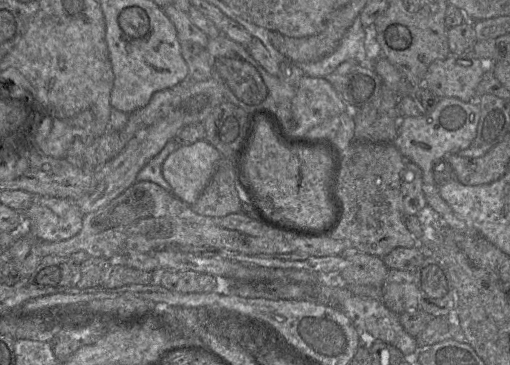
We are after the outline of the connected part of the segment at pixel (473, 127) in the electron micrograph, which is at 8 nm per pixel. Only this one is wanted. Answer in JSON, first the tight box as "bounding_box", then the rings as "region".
{"bounding_box":[396,97,480,172],"region":[[[454,97],[441,98],[436,107],[422,116],[401,117],[396,146],[402,156],[422,171],[430,172],[439,159],[466,149],[476,136],[480,117],[476,101],[464,102]]]}

